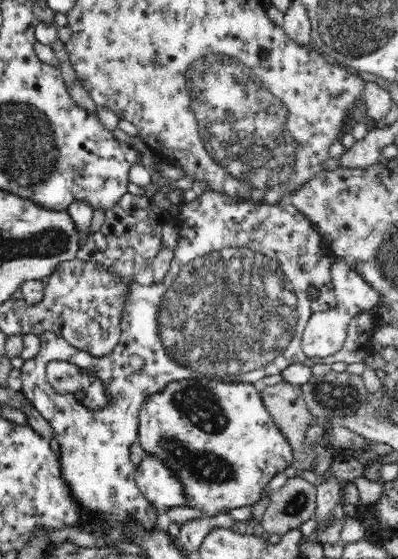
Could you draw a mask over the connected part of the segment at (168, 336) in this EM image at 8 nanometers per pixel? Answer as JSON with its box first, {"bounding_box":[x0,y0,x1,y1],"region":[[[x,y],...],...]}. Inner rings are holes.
{"bounding_box":[21,190,377,541],"region":[[[209,190],[201,191],[198,193],[194,200],[189,200],[187,204],[181,203],[180,212],[172,219],[172,223],[175,224],[180,231],[180,240],[174,250],[174,259],[168,274],[161,283],[154,283],[149,286],[143,286],[133,281],[128,291],[128,300],[125,304],[125,309],[121,318],[121,335],[118,345],[114,348],[114,351],[104,359],[99,359],[96,356],[87,353],[87,351],[81,351],[69,344],[66,340],[62,339],[57,334],[45,333],[38,336],[38,344],[41,351],[33,359],[25,361],[23,367],[21,367],[21,378],[23,378],[23,385],[21,393],[30,402],[31,409],[36,410],[51,426],[53,430],[53,437],[59,444],[60,451],[60,463],[61,474],[63,474],[63,480],[69,484],[69,488],[72,491],[74,499],[90,513],[98,515],[104,519],[104,526],[102,530],[99,530],[99,526],[87,526],[86,529],[89,533],[99,533],[99,535],[105,535],[109,541],[123,541],[123,521],[127,517],[136,519],[136,522],[141,527],[155,527],[155,518],[158,515],[158,508],[150,504],[150,501],[141,493],[141,490],[136,483],[136,467],[133,466],[130,460],[130,446],[138,437],[138,423],[141,407],[143,403],[153,394],[158,393],[162,388],[167,386],[173,381],[190,380],[191,378],[199,377],[200,379],[208,378],[209,380],[216,380],[221,382],[246,382],[253,384],[258,391],[263,391],[266,387],[260,383],[260,380],[264,377],[271,375],[281,374],[286,368],[289,368],[294,364],[304,364],[309,367],[322,361],[327,365],[332,365],[337,362],[343,362],[346,364],[365,363],[366,359],[373,355],[370,341],[373,337],[374,331],[377,329],[377,319],[372,312],[363,311],[358,313],[350,321],[347,331],[347,337],[343,349],[335,355],[325,357],[323,359],[309,358],[302,349],[302,336],[304,333],[304,327],[307,320],[317,312],[325,312],[333,309],[336,305],[336,295],[331,279],[331,268],[334,264],[335,256],[328,248],[328,243],[321,237],[321,234],[314,227],[314,223],[299,209],[288,201],[275,205],[269,204],[253,204],[252,202],[241,202],[237,198],[229,197],[225,193],[211,192]],[[53,361],[67,361],[74,364],[77,368],[87,370],[87,372],[97,376],[101,379],[101,382],[105,383],[107,394],[111,398],[111,405],[107,409],[101,409],[101,411],[90,411],[83,405],[83,396],[77,395],[60,395],[56,393],[48,383],[46,377],[47,365]]]}

